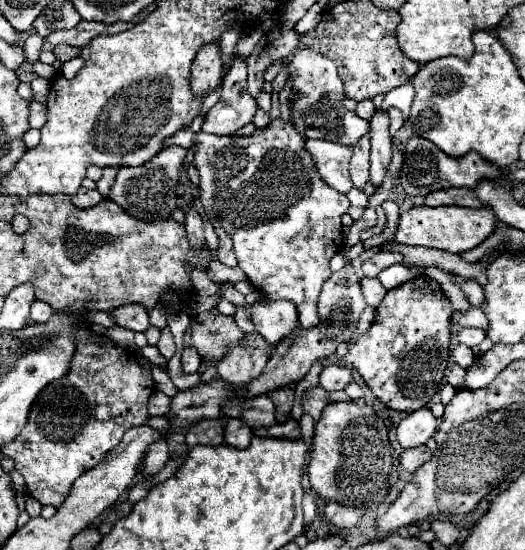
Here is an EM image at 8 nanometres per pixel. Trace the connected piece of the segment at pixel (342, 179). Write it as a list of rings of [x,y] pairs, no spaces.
[[[310,138],[306,139],[305,146],[312,153],[322,179],[340,193],[348,193],[352,189],[352,181],[348,175],[352,149],[342,143]]]

